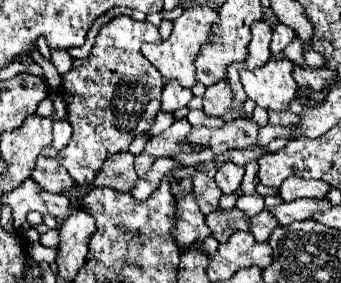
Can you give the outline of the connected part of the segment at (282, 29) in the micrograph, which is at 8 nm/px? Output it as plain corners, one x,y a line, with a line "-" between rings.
273,24
273,40
271,40
271,52
279,54
285,50
285,46
295,38
295,30
285,24

